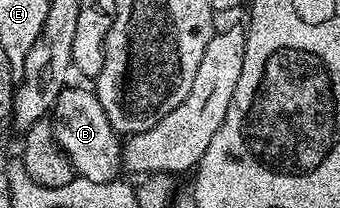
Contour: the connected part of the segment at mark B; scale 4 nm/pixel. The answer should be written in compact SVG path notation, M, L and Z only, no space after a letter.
M66 86L54 102L52 122L54 140L72 161L75 176L101 183L113 183L119 178L122 165L120 136L108 121L104 105L100 105L97 94L91 88L89 91L86 87Z

